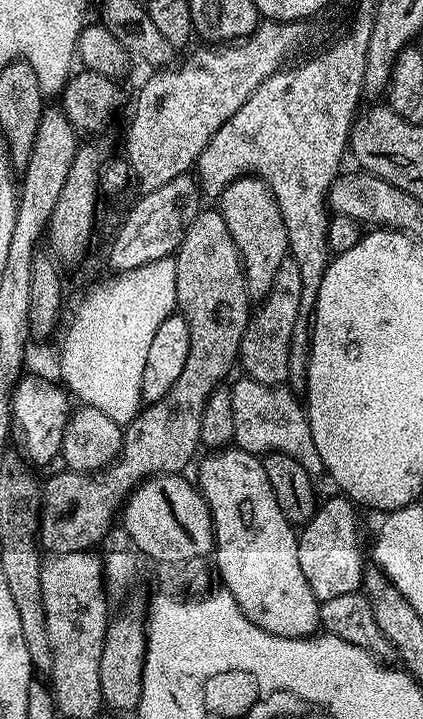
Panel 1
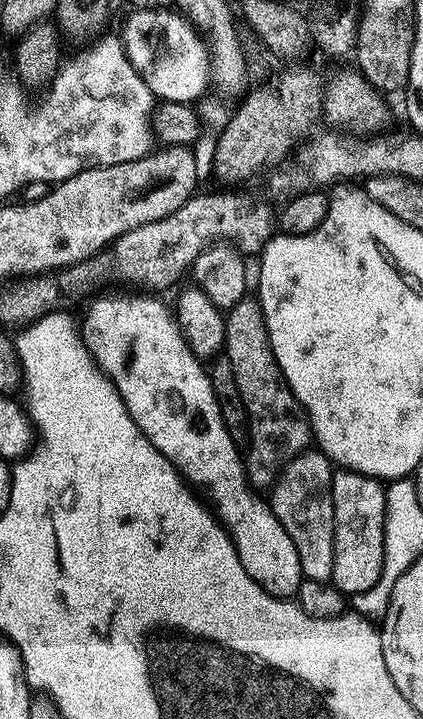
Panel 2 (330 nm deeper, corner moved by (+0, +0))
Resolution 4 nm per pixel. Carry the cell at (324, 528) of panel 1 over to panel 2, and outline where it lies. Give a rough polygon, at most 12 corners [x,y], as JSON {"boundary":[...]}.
{"boundary":[[336,470],[334,570],[345,597],[383,570],[385,485]]}

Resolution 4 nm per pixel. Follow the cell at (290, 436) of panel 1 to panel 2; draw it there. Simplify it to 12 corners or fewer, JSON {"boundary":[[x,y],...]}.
{"boundary":[[306,450],[270,492],[306,580],[334,570],[333,471]]}

